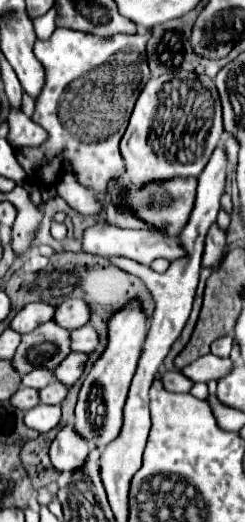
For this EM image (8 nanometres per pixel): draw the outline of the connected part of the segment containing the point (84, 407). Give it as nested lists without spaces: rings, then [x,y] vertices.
[[[126,305],[122,313],[114,313],[108,321],[108,349],[104,355],[92,365],[88,377],[84,379],[84,385],[80,389],[78,405],[76,405],[76,419],[74,419],[74,431],[82,435],[90,447],[102,449],[110,441],[114,441],[120,435],[122,429],[122,407],[128,395],[130,381],[134,377],[134,369],[138,365],[138,357],[142,353],[142,345],[148,333],[148,319],[140,311],[140,305]]]

